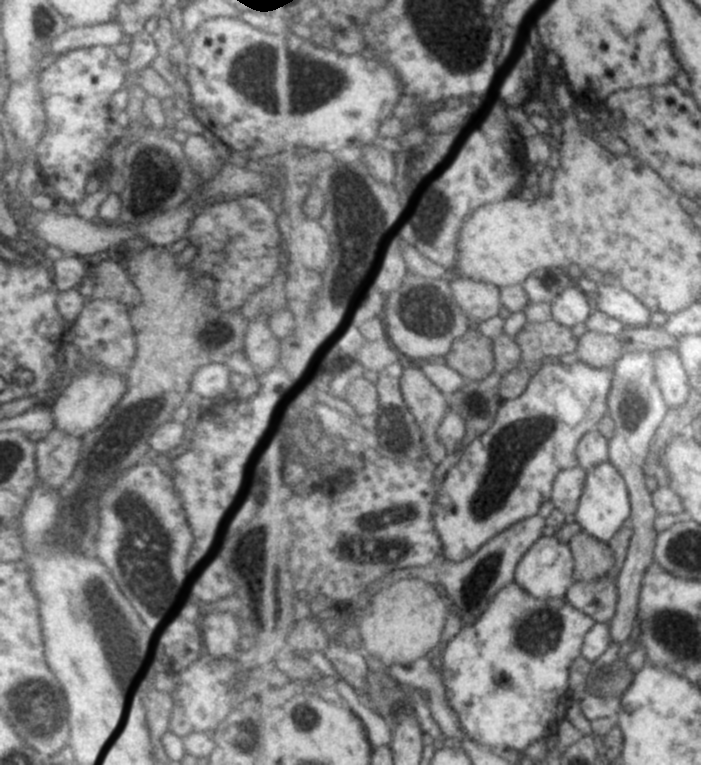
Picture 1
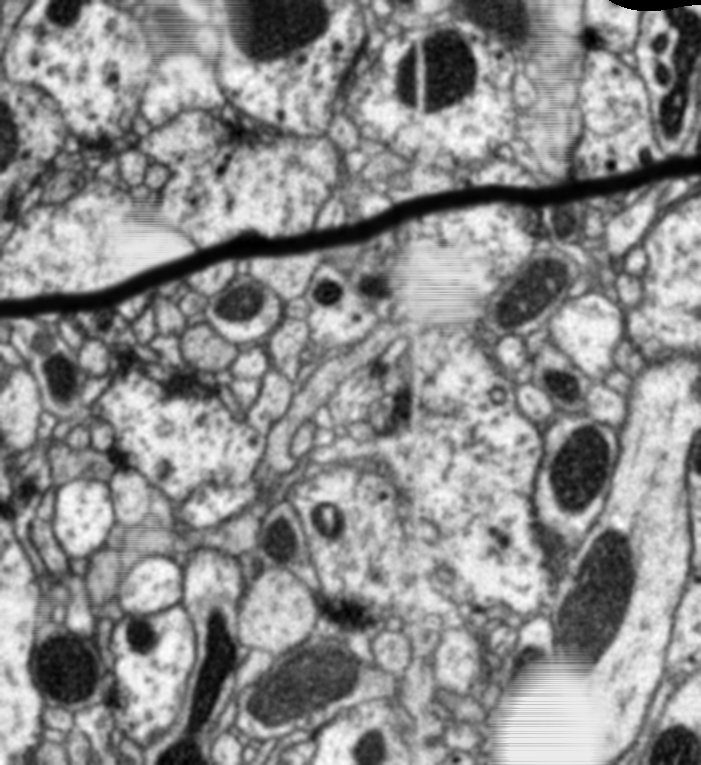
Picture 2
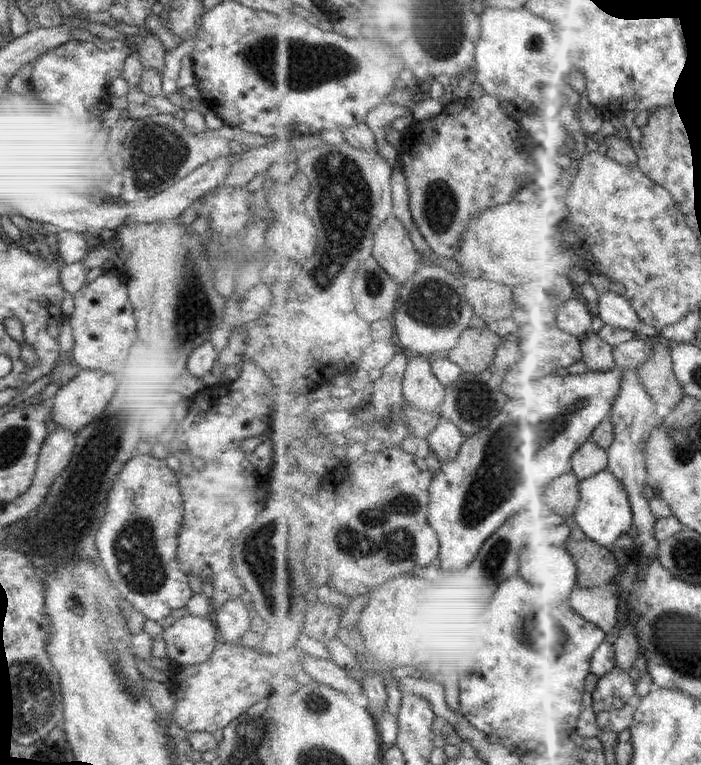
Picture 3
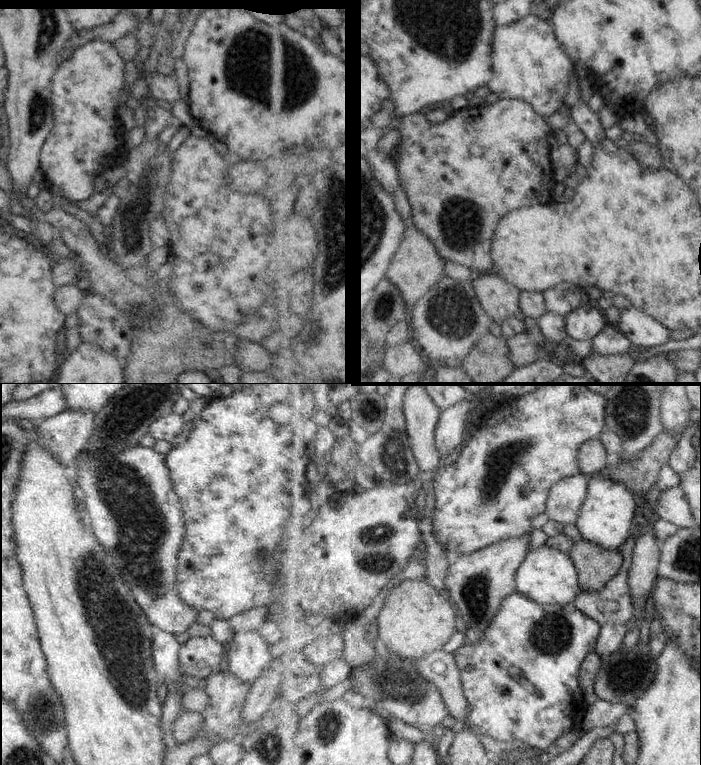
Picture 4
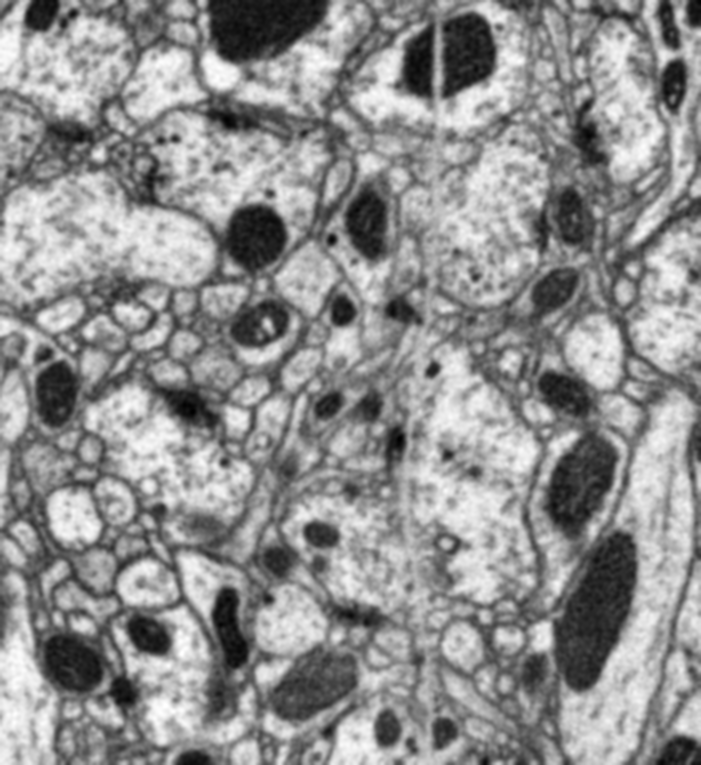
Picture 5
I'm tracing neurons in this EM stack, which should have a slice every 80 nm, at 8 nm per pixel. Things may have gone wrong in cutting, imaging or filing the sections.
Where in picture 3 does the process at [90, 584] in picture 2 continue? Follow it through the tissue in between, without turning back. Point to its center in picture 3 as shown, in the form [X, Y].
[597, 565]

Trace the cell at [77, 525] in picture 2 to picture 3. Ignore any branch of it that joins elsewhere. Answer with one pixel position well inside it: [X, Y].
[604, 511]

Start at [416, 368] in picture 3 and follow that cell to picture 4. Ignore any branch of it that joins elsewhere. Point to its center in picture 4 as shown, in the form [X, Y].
[421, 415]

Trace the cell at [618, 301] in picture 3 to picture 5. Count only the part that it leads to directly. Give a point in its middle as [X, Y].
[63, 314]

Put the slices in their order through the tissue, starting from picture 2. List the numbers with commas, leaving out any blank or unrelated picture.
2, 5, 4, 1, 3

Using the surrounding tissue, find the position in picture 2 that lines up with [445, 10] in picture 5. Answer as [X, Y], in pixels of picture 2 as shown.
[427, 23]

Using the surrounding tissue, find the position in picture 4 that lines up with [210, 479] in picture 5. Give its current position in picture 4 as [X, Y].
[470, 481]

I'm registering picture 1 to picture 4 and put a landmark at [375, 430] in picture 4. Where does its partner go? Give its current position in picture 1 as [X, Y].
[372, 414]

